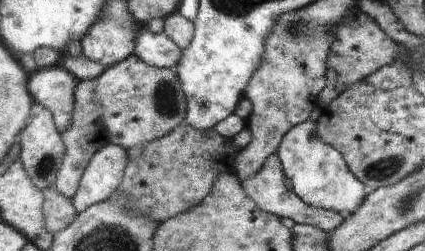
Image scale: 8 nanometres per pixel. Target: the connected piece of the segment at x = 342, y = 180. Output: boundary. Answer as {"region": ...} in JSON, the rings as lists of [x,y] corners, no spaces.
{"region":[[[308,119],[301,125],[295,125],[279,145],[277,156],[282,160],[282,168],[291,180],[295,194],[315,208],[335,210],[347,216],[355,213],[366,198],[367,187],[359,182],[340,151],[317,136],[315,120]]]}

